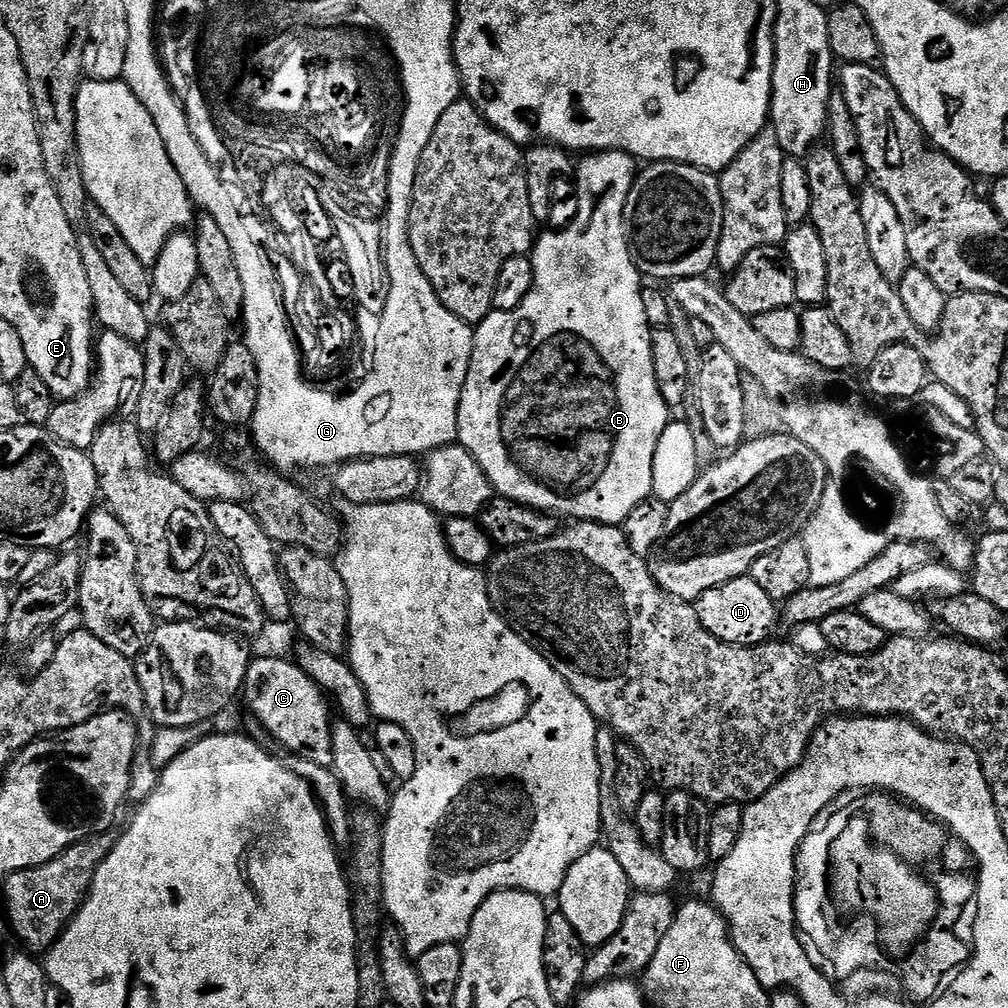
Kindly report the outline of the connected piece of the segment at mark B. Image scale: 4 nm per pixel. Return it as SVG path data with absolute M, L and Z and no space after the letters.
M597 152L594 160L600 164L592 164L589 168L584 168L580 173L575 173L577 184L576 188L580 191L580 209L576 212L576 221L569 226L565 232L548 232L544 237L537 239L534 244L534 251L531 253L532 265L534 266L534 278L536 285L530 290L530 294L526 294L526 298L522 302L522 306L518 306L509 312L493 311L487 316L482 323L475 325L472 333L472 357L470 358L470 366L466 374L466 382L462 386L462 398L458 406L458 430L460 431L458 443L466 450L470 450L470 454L478 462L478 466L482 466L482 470L486 474L486 478L490 478L493 489L499 495L505 496L508 500L518 502L527 508L537 508L539 512L547 512L555 514L557 517L569 516L572 522L591 522L594 524L614 524L623 525L624 519L634 510L634 506L638 506L642 501L652 496L652 479L654 478L654 450L658 450L658 438L662 438L662 430L666 430L666 426L670 422L670 409L668 403L662 398L662 394L658 394L658 382L654 382L654 358L652 357L652 328L646 318L646 310L642 310L642 273L636 267L636 263L632 260L632 247L628 244L628 227L624 224L624 207L626 206L626 198L628 197L628 189L630 187L630 178L635 177L638 172L638 164L633 157L627 152Z

